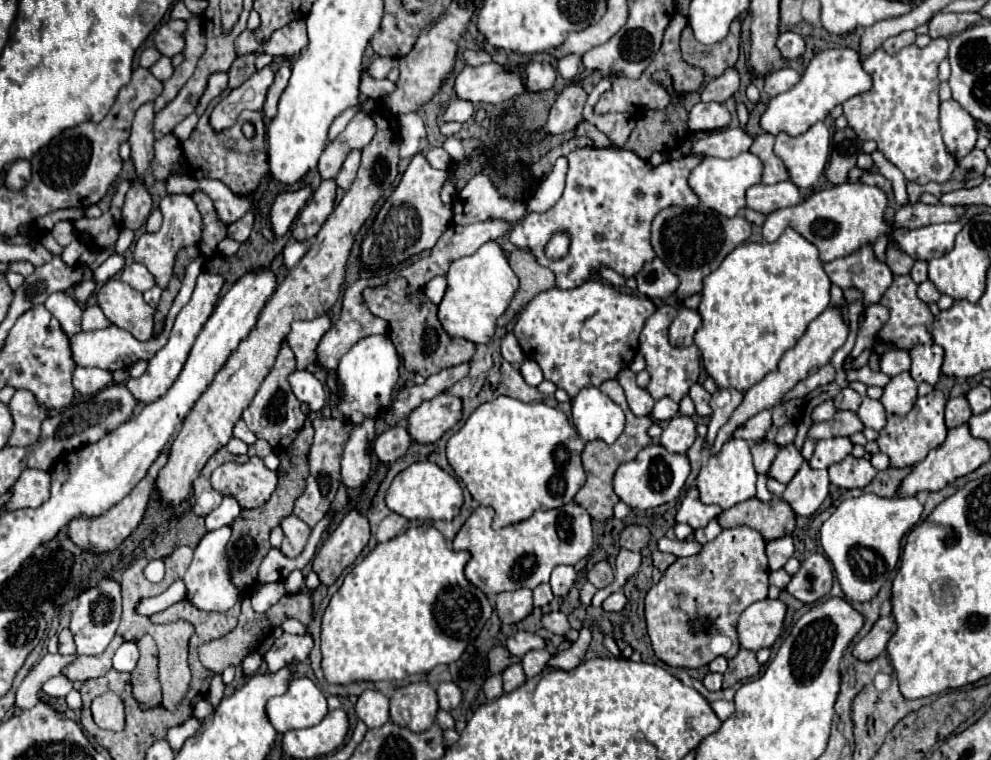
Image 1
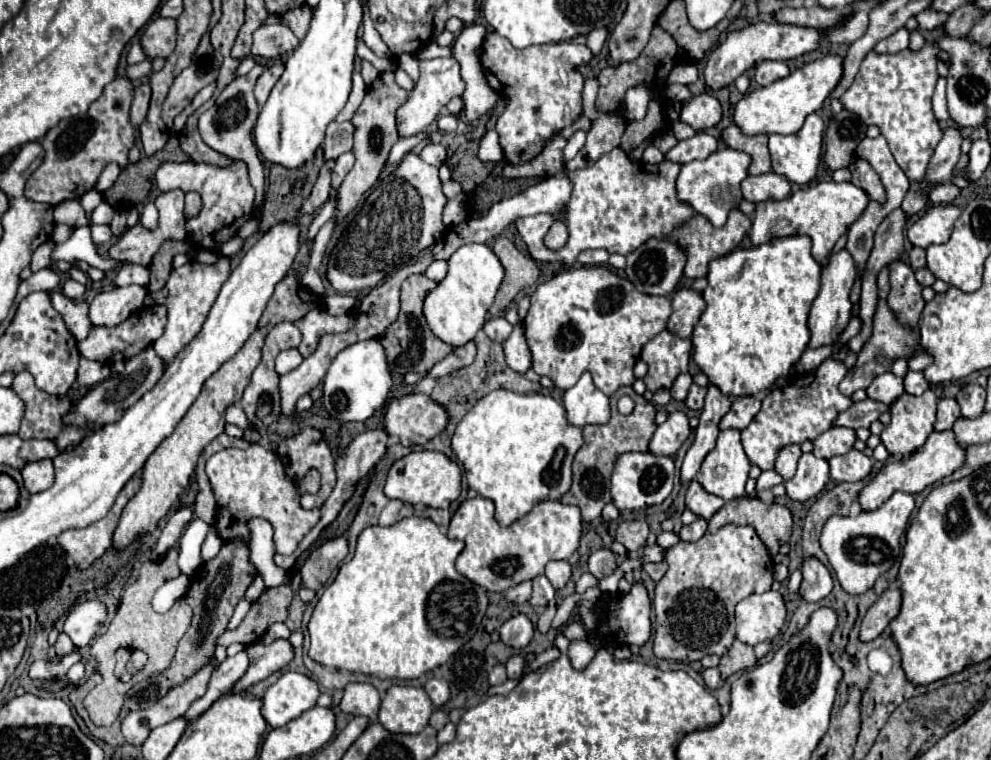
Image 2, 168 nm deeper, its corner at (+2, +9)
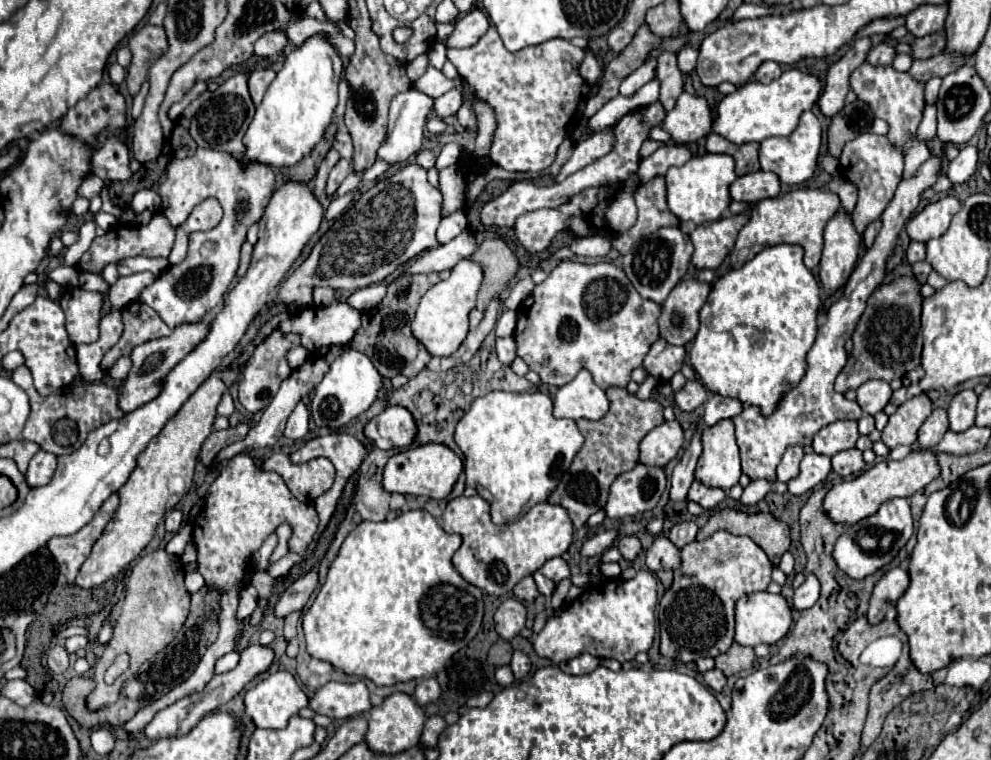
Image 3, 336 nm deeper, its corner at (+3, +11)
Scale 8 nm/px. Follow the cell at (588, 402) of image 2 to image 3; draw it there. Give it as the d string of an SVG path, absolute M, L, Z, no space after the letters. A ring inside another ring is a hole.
M581 369L573 381L563 385L553 399L553 415L557 419L591 419L597 421L609 411L605 391L595 385L591 373Z

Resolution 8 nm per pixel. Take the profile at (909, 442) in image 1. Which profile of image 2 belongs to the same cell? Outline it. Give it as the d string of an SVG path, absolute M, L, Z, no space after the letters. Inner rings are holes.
M932 389L924 395L900 395L890 407L890 423L884 427L880 439L892 455L910 455L922 447L936 423L938 397Z

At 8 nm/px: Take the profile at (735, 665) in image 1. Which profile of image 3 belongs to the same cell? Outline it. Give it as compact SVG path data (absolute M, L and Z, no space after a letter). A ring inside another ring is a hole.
M733 643L725 653L719 653L715 657L715 667L721 669L727 677L731 677L739 671L745 671L745 669L751 669L753 663L755 663L753 649L737 645L737 643Z

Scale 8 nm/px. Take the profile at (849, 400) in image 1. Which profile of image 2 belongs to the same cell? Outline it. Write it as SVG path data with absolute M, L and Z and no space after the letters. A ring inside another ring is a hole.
M880 299L880 301L878 301L876 315L874 315L874 333L872 333L872 337L868 339L868 343L864 345L864 349L860 351L858 361L856 361L856 367L854 367L852 371L848 371L848 375L842 379L842 383L840 383L840 393L846 395L846 397L852 397L854 391L866 389L876 375L890 371L890 365L892 365L892 361L894 361L896 357L904 357L904 359L906 359L908 355L912 355L912 353L918 349L918 345L920 345L918 333L916 333L916 331L910 331L908 327L902 327L902 325L894 319L892 311L886 307L886 301Z

